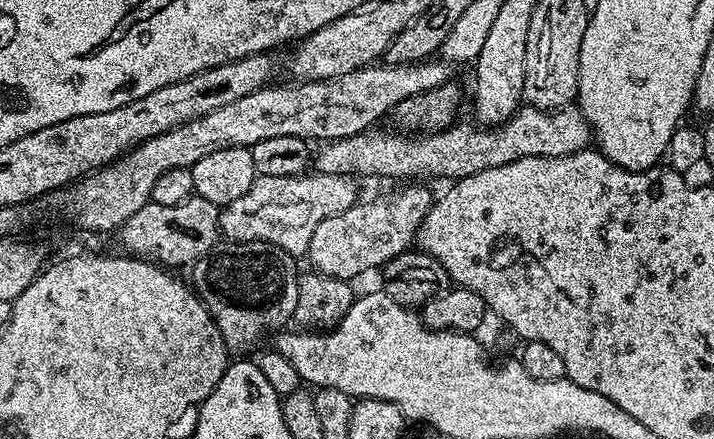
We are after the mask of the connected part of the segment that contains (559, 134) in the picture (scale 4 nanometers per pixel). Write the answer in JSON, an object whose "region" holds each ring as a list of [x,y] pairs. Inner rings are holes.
{"region":[[[521,106],[504,124],[495,126],[460,123],[432,130],[427,134],[404,134],[408,136],[399,136],[396,132],[376,132],[378,130],[359,132],[325,143],[321,147],[324,149],[315,153],[314,168],[321,176],[351,177],[354,173],[376,176],[445,176],[445,181],[451,182],[466,178],[470,174],[478,174],[482,170],[490,170],[494,166],[506,166],[506,162],[514,162],[523,156],[572,156],[576,152],[585,151],[590,144],[588,120],[576,106],[555,110]]]}

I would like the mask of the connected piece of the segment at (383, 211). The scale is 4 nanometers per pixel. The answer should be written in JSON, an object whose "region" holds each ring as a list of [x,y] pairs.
{"region":[[[404,188],[381,200],[357,202],[342,214],[326,218],[326,222],[319,224],[318,230],[314,230],[314,238],[310,238],[306,260],[320,274],[349,282],[371,268],[383,269],[386,262],[413,247],[416,231],[422,218],[426,218],[433,199],[433,193],[424,188]]]}

